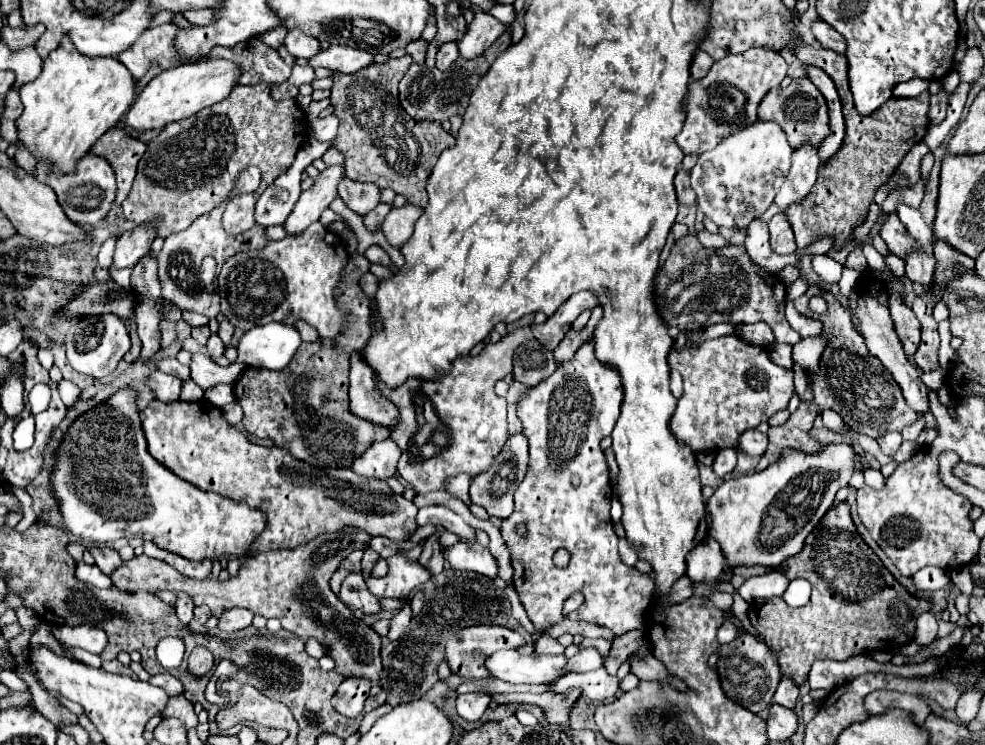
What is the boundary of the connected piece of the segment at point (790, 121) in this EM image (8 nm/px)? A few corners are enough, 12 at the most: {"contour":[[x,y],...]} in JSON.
{"contour":[[812,81],[772,89],[758,119],[778,121],[792,149],[820,145],[826,101]]}

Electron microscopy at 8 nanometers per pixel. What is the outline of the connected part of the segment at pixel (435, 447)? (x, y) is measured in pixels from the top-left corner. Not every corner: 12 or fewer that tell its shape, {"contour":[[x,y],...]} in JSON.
{"contour":[[530,327],[382,395],[416,493],[476,477],[508,441],[506,399]]}

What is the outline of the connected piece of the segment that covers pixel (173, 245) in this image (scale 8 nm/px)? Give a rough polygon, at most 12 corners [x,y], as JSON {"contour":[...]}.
{"contour":[[220,203],[164,239],[158,259],[162,299],[216,317],[220,301],[196,279],[212,255],[266,245],[256,225],[230,237]]}

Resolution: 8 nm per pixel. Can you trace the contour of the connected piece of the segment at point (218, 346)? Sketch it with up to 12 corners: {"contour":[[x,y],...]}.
{"contour":[[210,335],[206,349],[212,359],[224,355],[226,345],[218,335]]}

